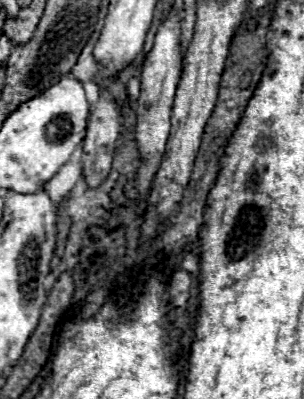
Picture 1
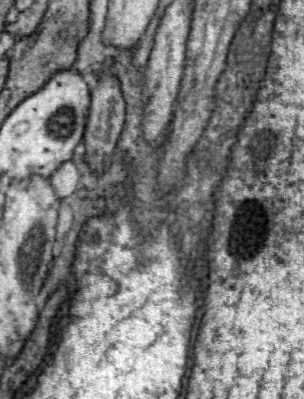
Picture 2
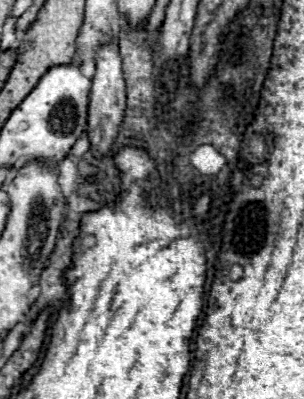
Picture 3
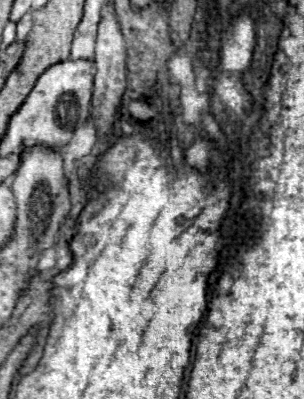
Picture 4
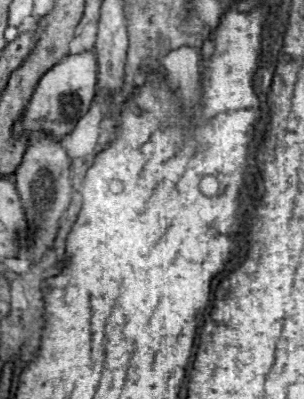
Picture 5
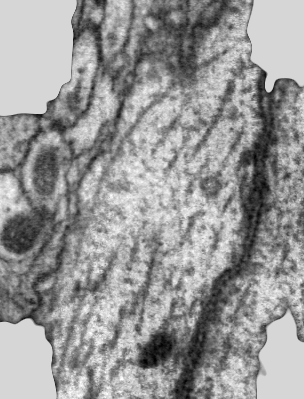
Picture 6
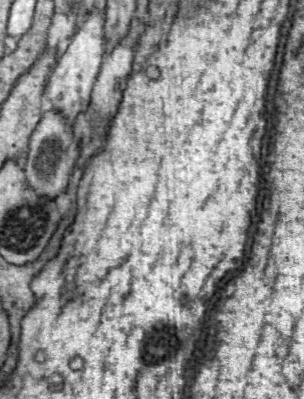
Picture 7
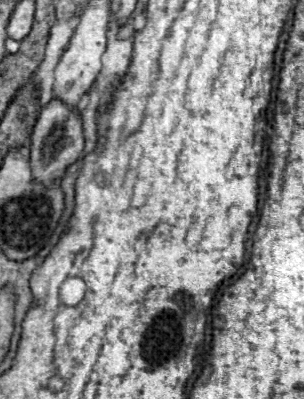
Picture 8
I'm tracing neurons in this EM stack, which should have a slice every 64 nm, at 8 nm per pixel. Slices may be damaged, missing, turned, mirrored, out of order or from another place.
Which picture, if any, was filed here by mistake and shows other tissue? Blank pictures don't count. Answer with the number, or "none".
none

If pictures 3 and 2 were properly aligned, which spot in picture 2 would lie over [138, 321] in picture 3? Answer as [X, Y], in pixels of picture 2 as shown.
[138, 321]

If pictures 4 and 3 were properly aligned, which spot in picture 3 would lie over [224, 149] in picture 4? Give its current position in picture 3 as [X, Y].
[224, 149]

